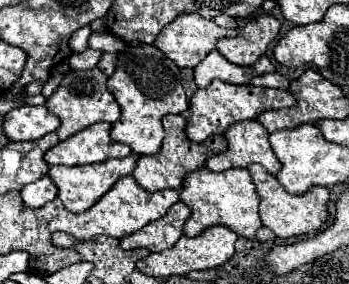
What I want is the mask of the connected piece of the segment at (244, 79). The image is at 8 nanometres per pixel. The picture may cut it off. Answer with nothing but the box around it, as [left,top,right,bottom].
[194,50,274,88]

